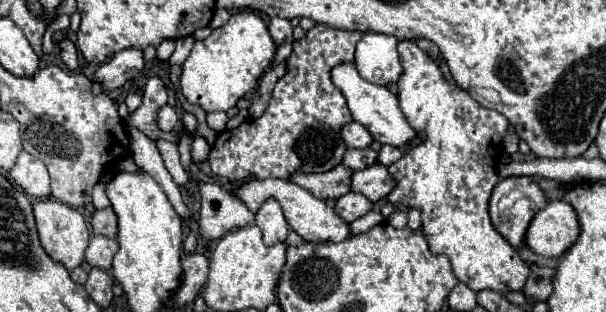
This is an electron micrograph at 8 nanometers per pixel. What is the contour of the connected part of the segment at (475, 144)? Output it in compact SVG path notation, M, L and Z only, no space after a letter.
M401 40L397 50L403 66L403 74L397 80L399 106L411 128L415 128L415 132L423 132L425 140L423 144L417 146L405 144L403 158L387 168L397 182L395 188L387 194L389 204L393 206L405 204L407 208L421 210L421 222L423 222L421 230L427 238L429 250L433 254L447 256L457 280L467 284L473 292L481 292L485 288L495 290L499 294L521 290L527 280L529 266L519 258L519 252L503 236L499 236L499 232L495 232L489 220L489 196L493 186L499 182L495 166L497 166L497 156L503 152L501 144L509 128L507 118L495 110L477 104L467 90L449 84L443 78L435 60L429 58L413 40Z

